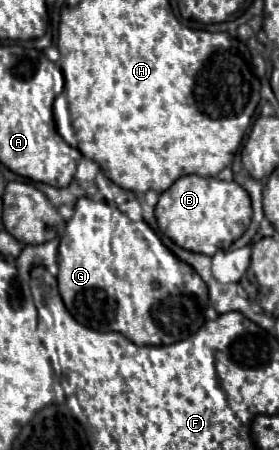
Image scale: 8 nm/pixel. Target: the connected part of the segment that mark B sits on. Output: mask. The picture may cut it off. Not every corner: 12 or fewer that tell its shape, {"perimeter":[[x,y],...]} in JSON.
{"perimeter":[[183,175],[155,205],[159,231],[213,255],[247,231],[233,181]]}

